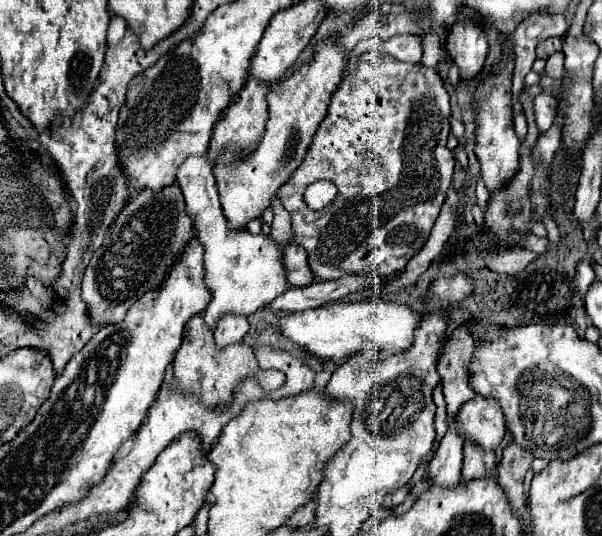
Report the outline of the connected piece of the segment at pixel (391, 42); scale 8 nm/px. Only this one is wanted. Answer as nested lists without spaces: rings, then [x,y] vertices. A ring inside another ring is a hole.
[[[396,35],[388,39],[386,43],[382,43],[380,51],[398,61],[418,63],[422,57],[422,37],[420,35]]]

